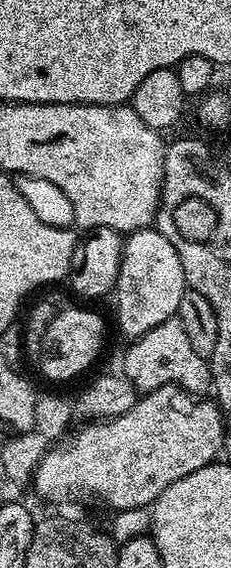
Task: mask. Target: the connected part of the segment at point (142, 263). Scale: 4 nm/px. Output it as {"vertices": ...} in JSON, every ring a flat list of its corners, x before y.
{"vertices":[[158,229,135,230,125,235,116,295,118,326,127,334,127,339,139,338,156,324,175,317,187,289,184,268,180,268,180,256,176,256,176,248,164,240]]}

